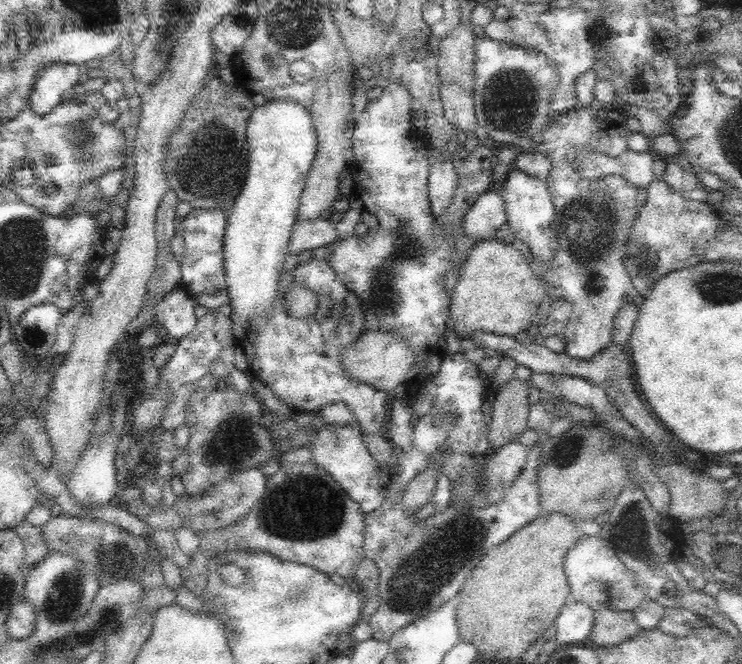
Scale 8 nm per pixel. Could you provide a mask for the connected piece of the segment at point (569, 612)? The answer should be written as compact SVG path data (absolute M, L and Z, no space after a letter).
M569 602L555 622L556 636L560 646L578 646L588 640L592 631L595 611L583 603Z

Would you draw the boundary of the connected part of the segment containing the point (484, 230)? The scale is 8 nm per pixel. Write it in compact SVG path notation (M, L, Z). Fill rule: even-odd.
M493 188L484 192L464 213L461 220L462 231L472 242L494 239L506 222L503 198L500 191Z

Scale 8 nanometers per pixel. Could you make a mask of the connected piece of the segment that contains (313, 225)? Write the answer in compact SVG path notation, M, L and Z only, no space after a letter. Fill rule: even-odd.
M313 218L310 220L296 219L292 226L287 253L300 254L304 250L328 247L338 239L336 225L330 220Z

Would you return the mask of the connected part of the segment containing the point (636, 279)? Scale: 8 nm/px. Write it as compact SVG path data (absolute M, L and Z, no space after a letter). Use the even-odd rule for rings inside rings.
M663 178L652 179L647 186L647 199L633 220L627 249L623 256L627 273L635 289L639 292L639 299L644 298L650 292L650 288L660 277L672 270L694 266L702 261L702 256L697 255L695 246L702 245L703 247L711 239L714 239L719 230L719 224L722 224L722 219L714 205L708 206L706 201L686 200L679 192L672 190Z

